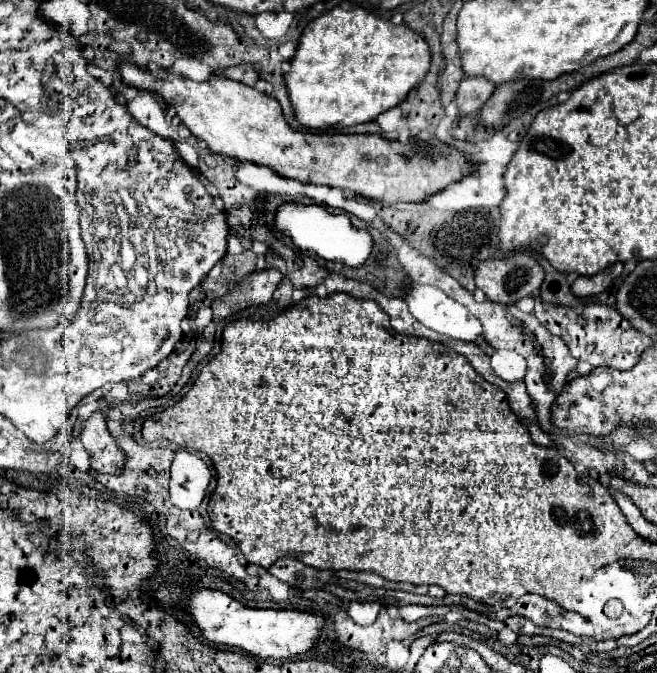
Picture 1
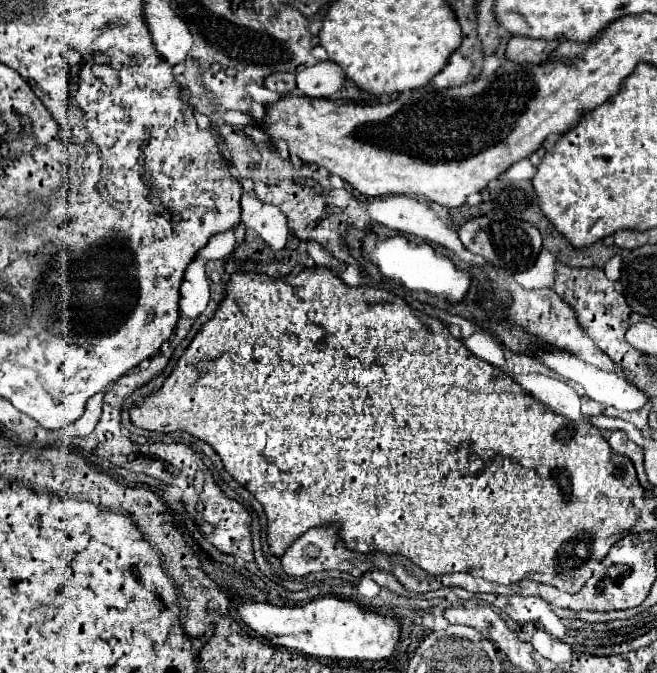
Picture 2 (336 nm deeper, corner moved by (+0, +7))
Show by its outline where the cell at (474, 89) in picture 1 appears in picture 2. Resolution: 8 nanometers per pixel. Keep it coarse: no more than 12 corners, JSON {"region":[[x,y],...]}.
{"region":[[512,36],[508,58],[544,62],[562,40]]}

